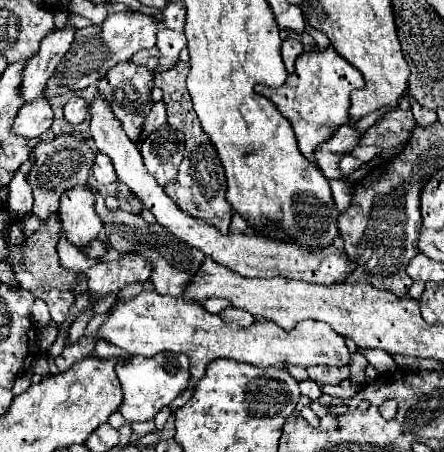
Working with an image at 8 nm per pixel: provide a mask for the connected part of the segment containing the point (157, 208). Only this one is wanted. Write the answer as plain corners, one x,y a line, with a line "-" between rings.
102,98
92,100
92,120
90,120
90,132
92,140
96,142
96,148
112,158
112,164
116,168
118,180
130,188
130,192
140,198
146,210
150,210
156,216
156,222
164,228
168,228
174,236
180,240
188,242
190,246
202,250
206,256
214,258
214,262
250,278
272,278
272,276
284,276
292,280
302,280
310,284
320,284
320,286
332,286
338,282
344,282
352,272
354,272
354,262
348,258
344,250
338,250
334,246
326,248
304,248
298,244
286,244
286,242
274,242
262,236
252,234
242,234
242,232
228,232
220,234
218,228
210,226
208,222
202,222
198,218
190,218
184,214
174,202
166,196
166,192
154,182
154,176
148,174
142,156
134,142
126,138
126,132
120,128
120,122
110,114
110,106
102,102

